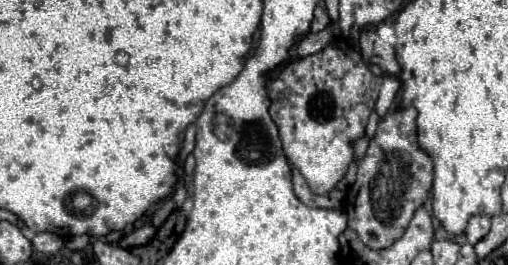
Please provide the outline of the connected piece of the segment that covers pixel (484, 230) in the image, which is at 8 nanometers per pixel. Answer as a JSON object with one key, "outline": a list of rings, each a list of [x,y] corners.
{"outline":[[[476,214],[468,220],[468,226],[466,226],[466,240],[470,244],[476,244],[478,240],[482,240],[490,230],[490,216],[484,216],[484,214]]]}

